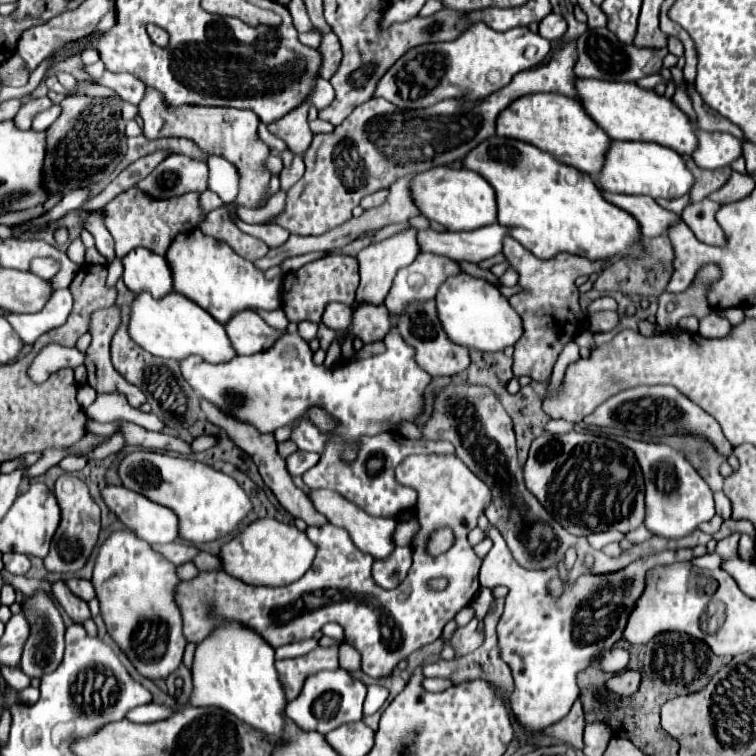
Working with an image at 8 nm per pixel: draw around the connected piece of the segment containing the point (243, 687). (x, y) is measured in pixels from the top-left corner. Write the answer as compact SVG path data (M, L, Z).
M238 624L216 628L216 636L208 636L196 648L192 680L194 694L190 706L218 706L266 736L284 734L284 708L288 700L274 666L274 648L264 644L256 632L248 632Z

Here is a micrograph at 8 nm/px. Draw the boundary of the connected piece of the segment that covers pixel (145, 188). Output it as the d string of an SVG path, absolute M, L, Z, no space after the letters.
M172 154L136 186L152 198L166 200L170 196L182 196L186 192L204 192L206 178L206 162L196 162L182 154Z

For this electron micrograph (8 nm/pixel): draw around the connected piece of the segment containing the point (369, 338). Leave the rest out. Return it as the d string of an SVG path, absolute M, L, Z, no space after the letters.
M360 302L354 312L352 328L354 328L354 334L358 338L362 338L364 344L382 340L386 336L386 332L390 330L388 328L388 310L384 308L384 304L376 306L376 304Z

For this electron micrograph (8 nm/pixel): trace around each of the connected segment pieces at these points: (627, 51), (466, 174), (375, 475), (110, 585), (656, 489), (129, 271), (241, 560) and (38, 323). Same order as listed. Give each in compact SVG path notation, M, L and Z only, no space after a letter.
M608 28L586 30L578 38L578 52L580 52L580 60L576 62L576 76L578 78L638 82L644 76L656 74L662 66L662 50L652 50L652 48L646 50L646 48L638 48L634 44L624 44Z
M448 166L426 170L416 176L416 184L412 184L412 196L416 196L416 204L428 220L436 220L452 232L470 232L474 228L498 222L496 192L474 170L454 170Z
M386 432L384 436L374 436L372 440L364 440L364 448L360 448L360 456L352 464L340 464L336 450L328 444L328 452L324 452L324 456L320 456L320 462L314 468L310 468L302 478L310 490L322 490L322 488L334 490L346 500L364 508L364 512L368 512L370 516L400 518L406 512L412 512L418 502L418 492L410 486L400 484L394 476L396 466L412 454L454 454L454 448L444 440L414 442L394 432Z
M128 528L112 532L110 538L98 550L92 584L96 588L96 598L100 600L100 612L104 624L112 640L124 650L124 654L130 658L136 670L146 678L166 678L182 664L182 654L188 640L182 634L182 614L174 598L180 582L182 580L176 574L176 566Z
M622 436L622 444L636 452L646 480L646 520L644 526L662 538L684 538L692 534L702 522L714 516L714 498L710 486L688 464L688 460L672 446L658 442L642 442Z
M134 248L122 258L124 264L124 284L134 294L148 292L152 298L160 300L174 292L174 280L172 280L172 268L166 260L166 256L154 254L146 248Z
M262 518L252 522L240 536L230 540L220 554L224 570L244 582L264 584L264 586L280 586L290 584L306 574L316 558L318 546L306 536L306 532L298 530L294 524L284 524L274 518Z
M60 288L52 294L52 300L48 300L48 304L40 312L10 314L8 322L18 332L18 336L24 340L24 344L34 344L38 336L64 324L72 312L72 306L74 306L74 298L72 298L70 288Z

